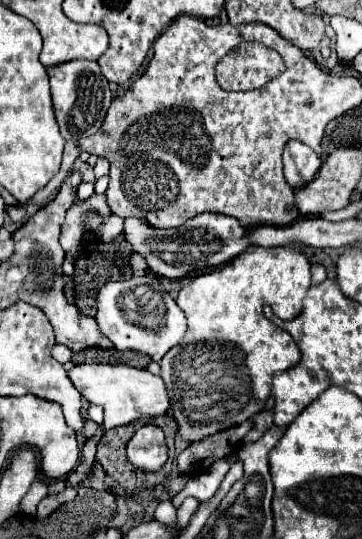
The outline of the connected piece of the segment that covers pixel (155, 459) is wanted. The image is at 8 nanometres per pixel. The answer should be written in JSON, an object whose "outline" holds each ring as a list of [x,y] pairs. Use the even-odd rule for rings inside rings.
{"outline":[[[144,425],[142,429],[138,429],[128,441],[126,457],[136,469],[142,469],[146,473],[158,471],[168,459],[168,447],[162,429],[156,425]]]}

